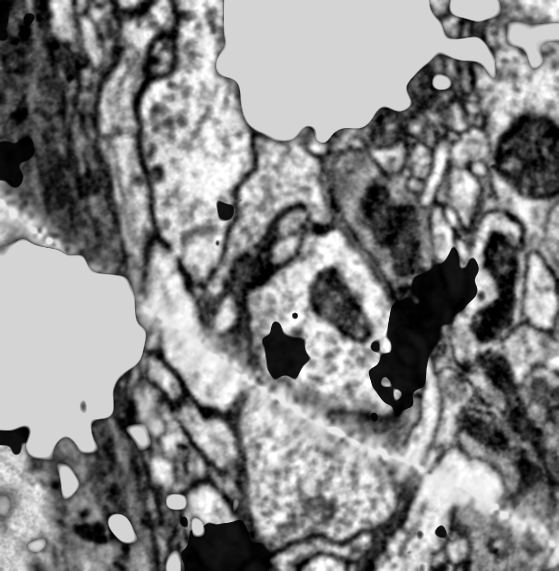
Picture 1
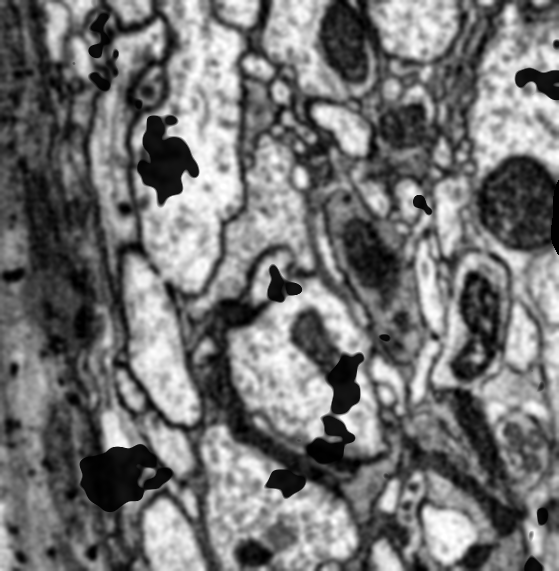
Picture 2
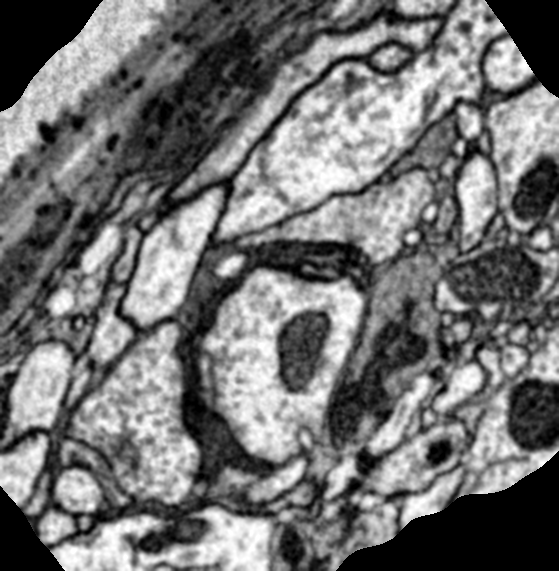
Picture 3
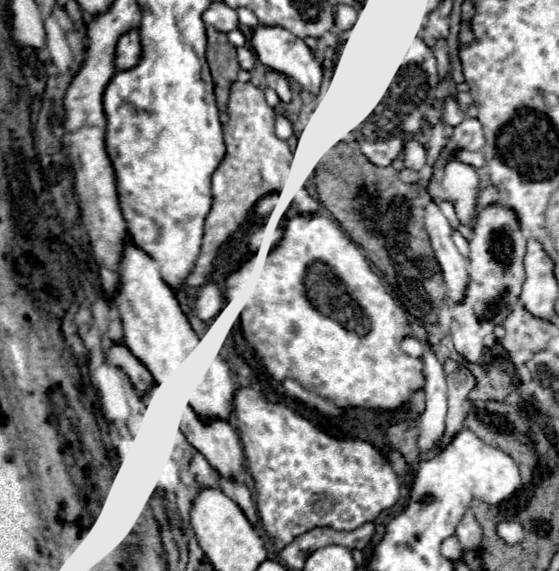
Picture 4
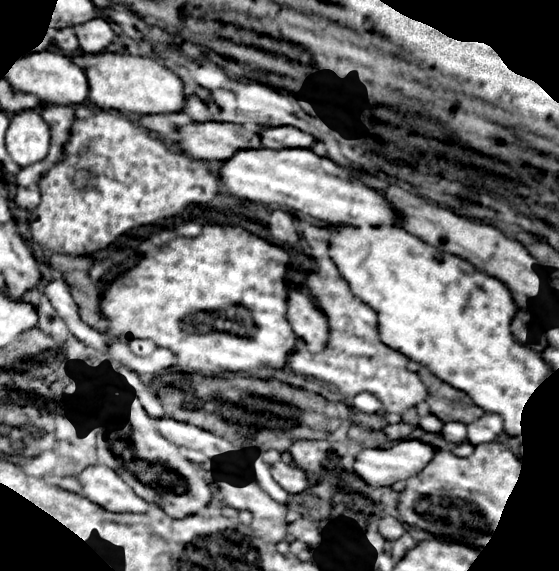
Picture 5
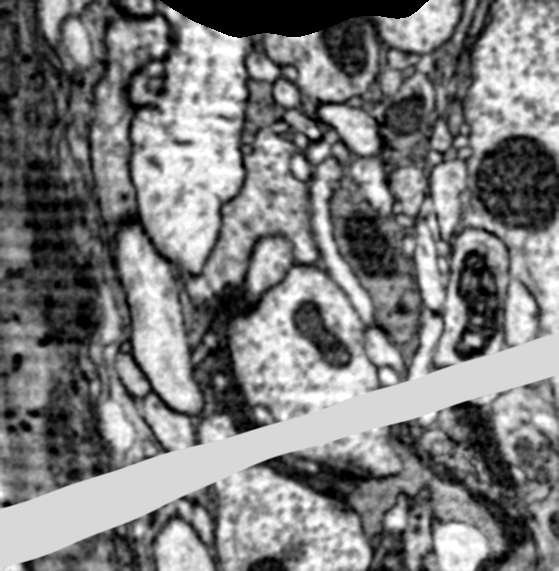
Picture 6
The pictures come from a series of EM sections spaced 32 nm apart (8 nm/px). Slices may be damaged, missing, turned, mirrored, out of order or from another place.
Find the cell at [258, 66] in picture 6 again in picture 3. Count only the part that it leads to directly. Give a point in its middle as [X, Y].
[469, 122]

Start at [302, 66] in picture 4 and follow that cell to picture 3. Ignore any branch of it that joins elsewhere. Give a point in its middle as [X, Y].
[475, 189]

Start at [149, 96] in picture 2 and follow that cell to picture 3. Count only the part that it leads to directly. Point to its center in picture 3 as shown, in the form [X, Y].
[390, 58]

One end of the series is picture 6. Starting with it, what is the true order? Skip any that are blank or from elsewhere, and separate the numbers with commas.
6, 2, 5, 1, 4, 3

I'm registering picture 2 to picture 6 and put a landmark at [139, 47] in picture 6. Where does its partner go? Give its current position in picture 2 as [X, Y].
[138, 50]

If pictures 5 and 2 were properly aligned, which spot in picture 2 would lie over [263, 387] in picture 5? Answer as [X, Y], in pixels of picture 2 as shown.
[348, 273]

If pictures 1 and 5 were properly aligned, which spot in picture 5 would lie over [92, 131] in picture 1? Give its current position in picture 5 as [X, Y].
[511, 233]

